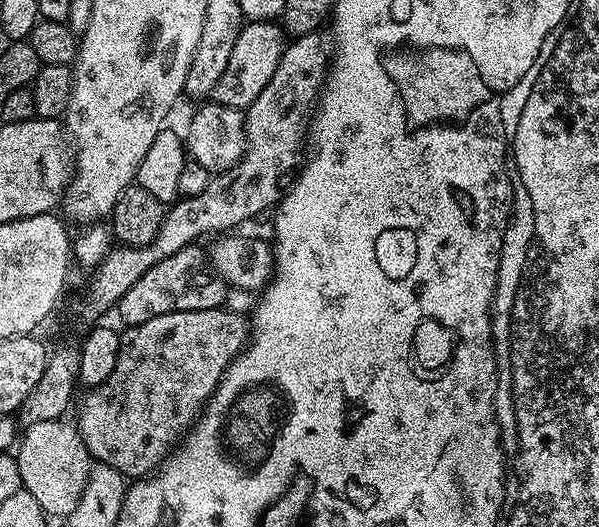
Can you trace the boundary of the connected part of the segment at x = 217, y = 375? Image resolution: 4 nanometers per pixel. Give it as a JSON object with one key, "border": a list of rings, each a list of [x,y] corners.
{"border":[[[219,307],[206,312],[172,312],[151,318],[151,322],[126,327],[121,332],[119,362],[115,362],[111,378],[86,391],[81,404],[79,431],[96,463],[111,466],[126,478],[144,478],[161,467],[175,441],[193,427],[223,374],[251,339],[250,321],[237,312],[225,311]]]}

